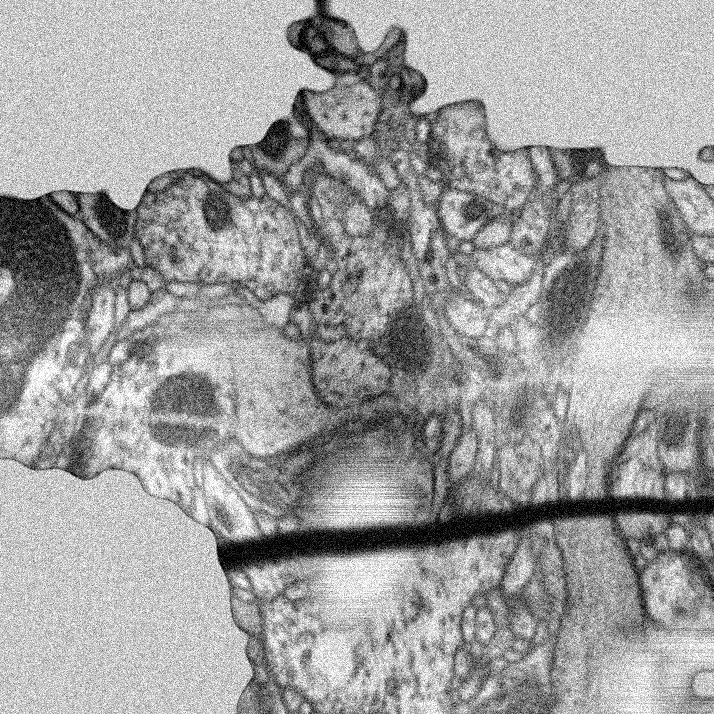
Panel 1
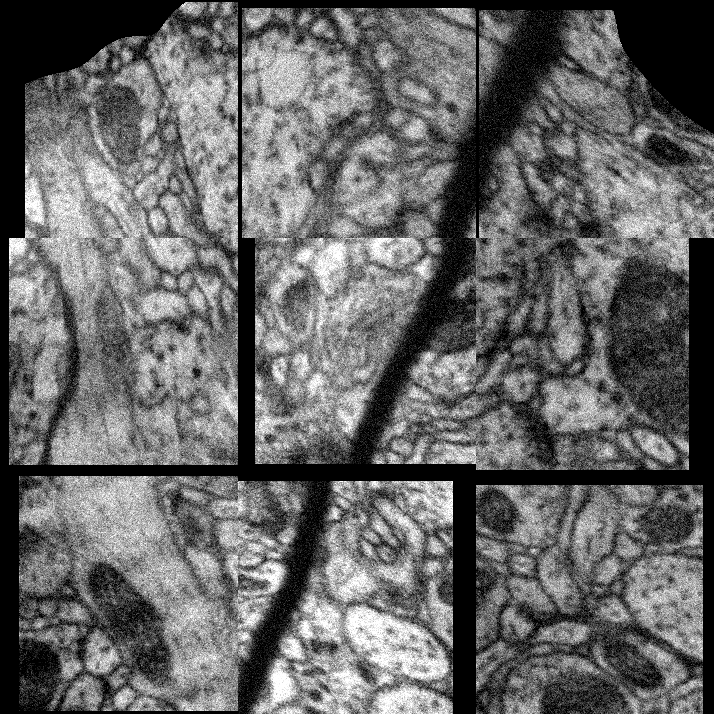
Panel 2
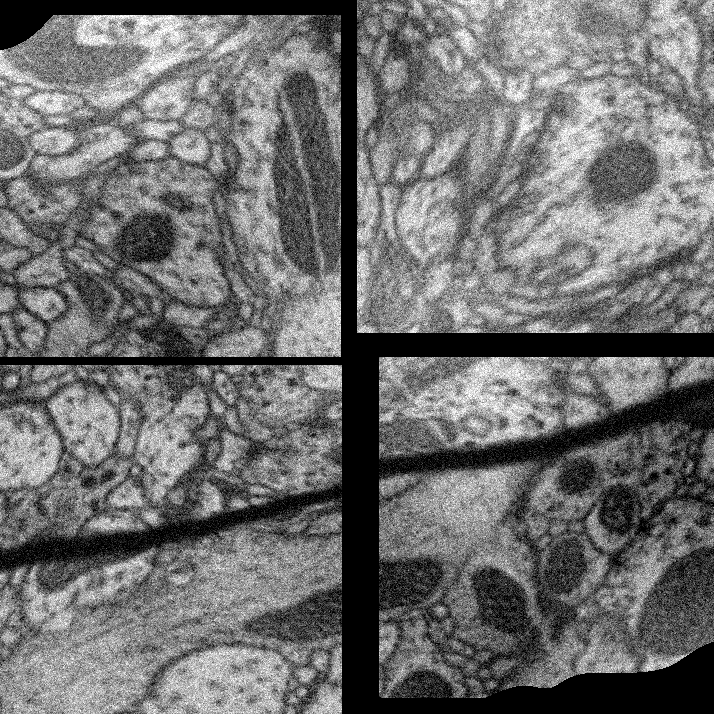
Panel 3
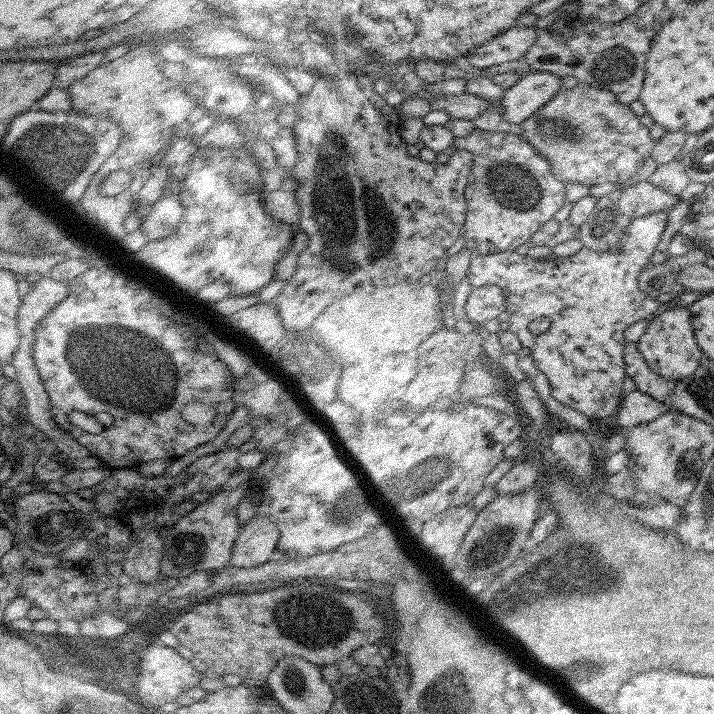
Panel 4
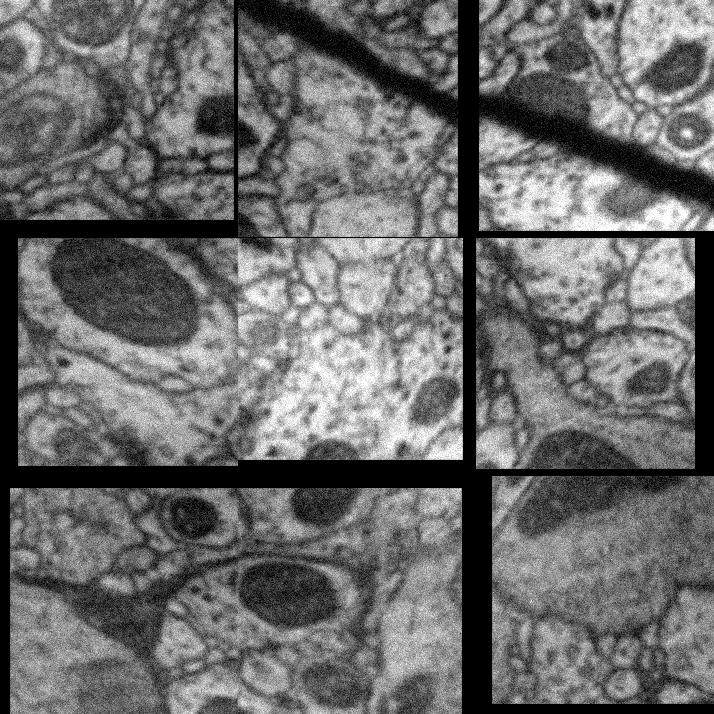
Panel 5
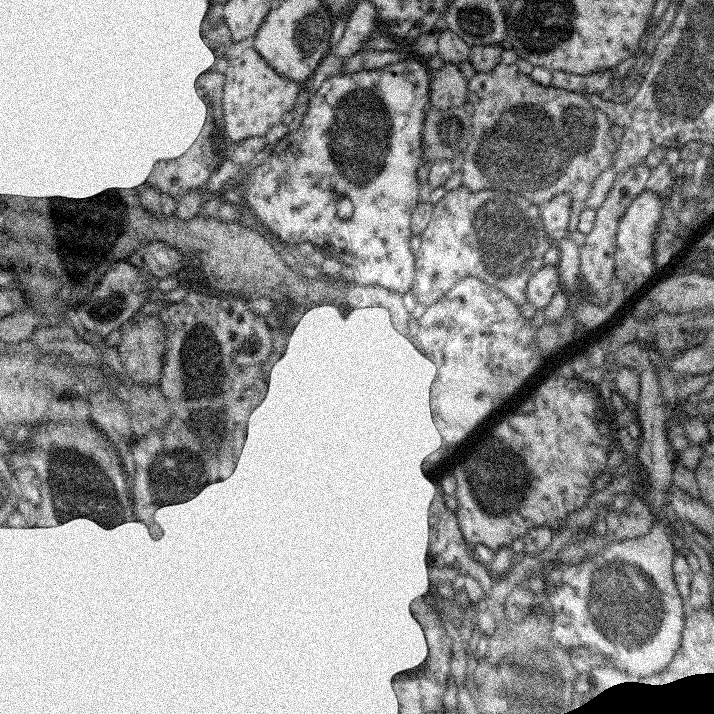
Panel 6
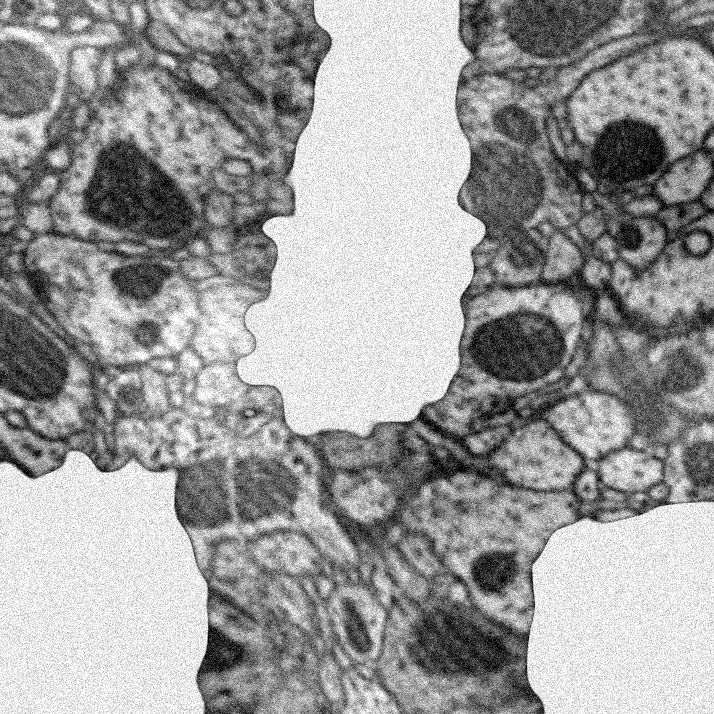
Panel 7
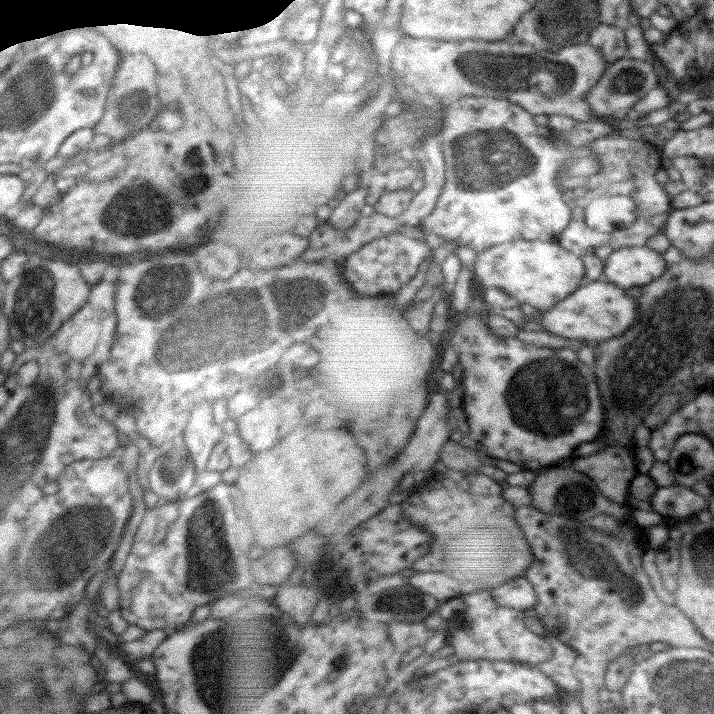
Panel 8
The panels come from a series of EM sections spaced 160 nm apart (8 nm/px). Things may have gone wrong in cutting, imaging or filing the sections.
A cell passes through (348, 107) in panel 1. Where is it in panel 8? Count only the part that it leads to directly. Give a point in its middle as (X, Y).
(537, 272)

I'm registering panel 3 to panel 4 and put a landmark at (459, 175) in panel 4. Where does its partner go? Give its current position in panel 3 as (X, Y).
(208, 200)

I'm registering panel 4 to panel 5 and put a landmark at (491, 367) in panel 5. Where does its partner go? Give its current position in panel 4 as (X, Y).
(506, 449)

